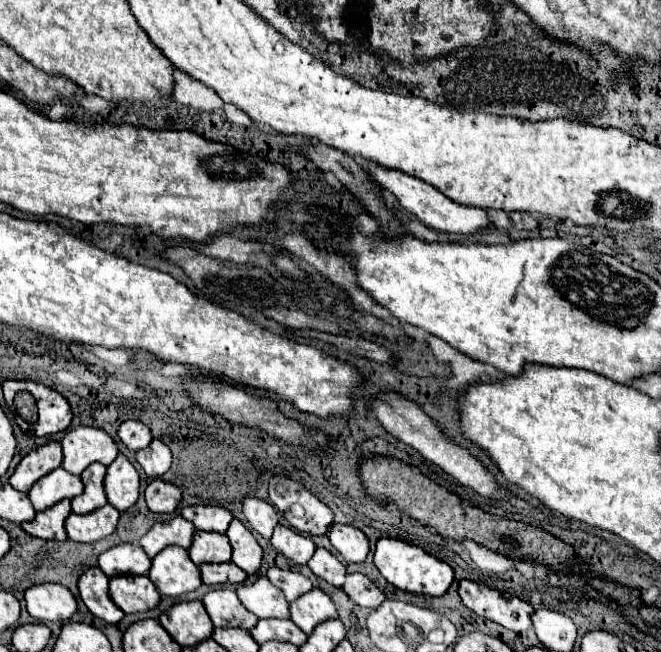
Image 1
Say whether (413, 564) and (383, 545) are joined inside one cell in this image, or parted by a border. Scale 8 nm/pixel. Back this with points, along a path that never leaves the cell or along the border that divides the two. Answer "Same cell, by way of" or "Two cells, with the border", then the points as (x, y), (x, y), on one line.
Same cell, by way of (411, 565)

